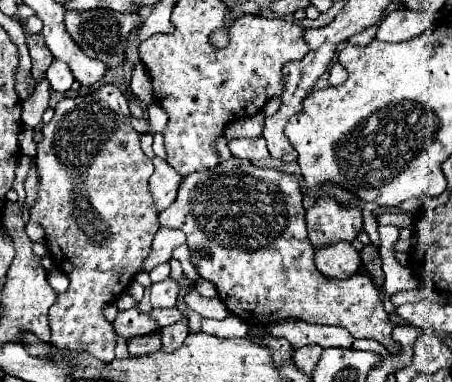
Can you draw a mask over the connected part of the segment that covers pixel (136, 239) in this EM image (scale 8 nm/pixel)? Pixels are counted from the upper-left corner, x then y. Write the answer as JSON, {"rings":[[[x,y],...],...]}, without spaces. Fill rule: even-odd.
{"rings":[[[104,84],[92,94],[78,98],[64,98],[54,108],[54,118],[42,124],[42,140],[36,150],[36,202],[30,208],[30,220],[42,224],[46,230],[46,246],[58,270],[70,278],[64,294],[48,310],[52,328],[52,344],[56,348],[70,348],[74,352],[88,352],[102,362],[114,360],[116,332],[104,318],[104,308],[114,304],[118,296],[132,284],[134,276],[142,272],[142,264],[152,250],[152,240],[158,224],[148,190],[148,178],[154,170],[152,160],[140,148],[140,134],[130,126],[130,108],[126,96],[112,84]]]}

